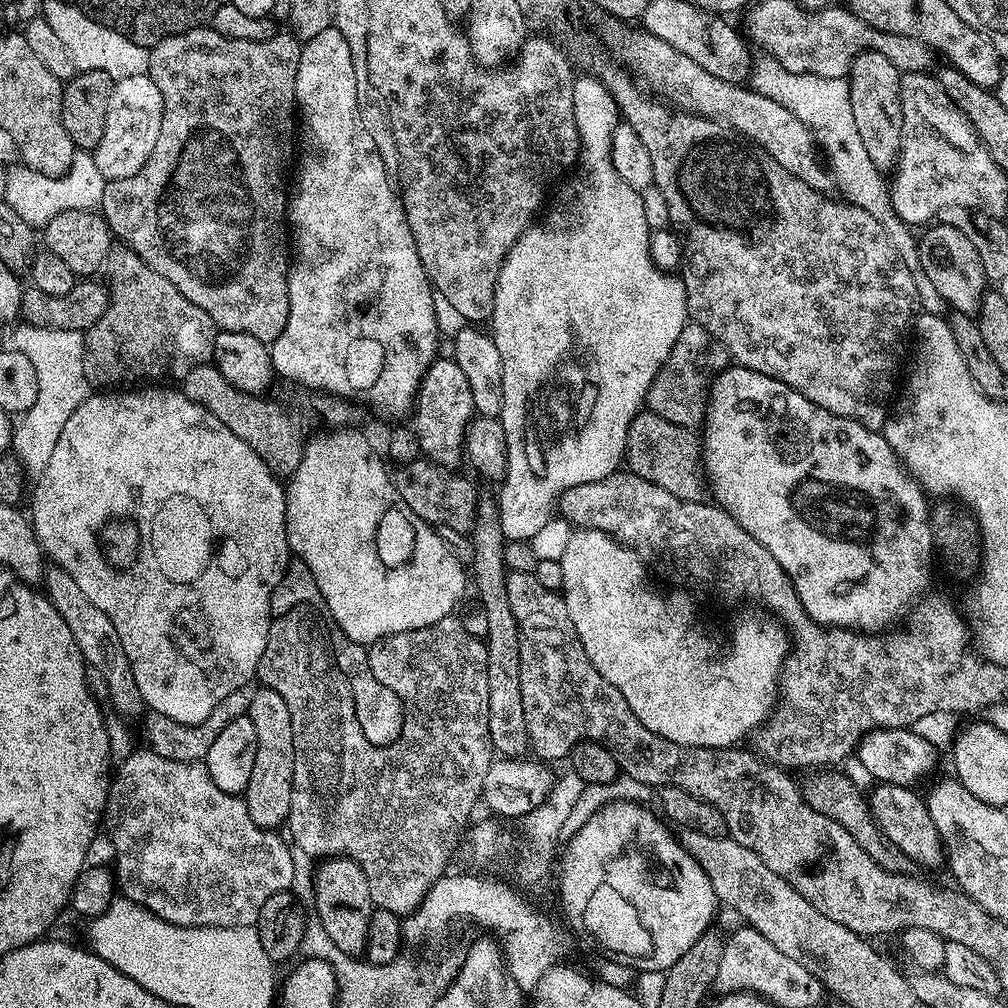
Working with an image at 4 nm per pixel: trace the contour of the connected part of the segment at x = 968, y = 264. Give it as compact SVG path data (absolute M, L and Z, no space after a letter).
M936 222L925 227L923 232L924 237L921 235L918 243L922 254L922 270L930 288L949 304L952 312L961 312L973 318L979 317L984 294L990 282L982 270L982 258L978 258L978 250L974 250L966 234L954 230L954 226Z

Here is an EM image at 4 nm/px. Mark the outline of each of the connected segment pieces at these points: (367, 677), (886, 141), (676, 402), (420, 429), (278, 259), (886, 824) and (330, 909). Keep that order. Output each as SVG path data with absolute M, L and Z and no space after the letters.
M341 628L330 630L328 637L332 643L332 653L336 659L338 670L342 670L342 674L350 686L358 726L362 730L362 734L366 734L366 742L382 747L392 744L402 734L404 722L403 702L399 700L399 696L394 694L394 690L382 686L381 682L374 678L374 674L371 673L371 668L368 665L369 649L365 645L351 640Z
M860 52L846 77L850 86L850 107L854 109L854 123L862 134L862 146L866 146L870 162L874 162L879 172L885 174L895 169L902 146L901 75L884 55Z
M691 322L685 324L682 334L678 334L678 342L674 342L674 350L670 350L670 358L666 358L650 386L647 411L683 428L699 429L708 412L708 393L712 390L712 382L729 364L728 351L706 329Z
M451 358L433 360L416 392L416 403L410 416L410 427L418 434L421 453L438 466L459 469L460 460L462 464L465 459L464 436L476 415L470 381L466 379L466 374L462 374L462 366L458 366Z
M211 26L191 28L188 32L174 34L155 44L148 53L146 75L152 79L154 86L158 86L158 94L162 94L164 103L162 130L158 130L158 142L154 142L154 150L150 158L146 158L146 166L142 166L138 174L130 178L107 181L99 207L113 237L132 248L134 254L138 254L138 258L142 258L146 266L162 274L162 278L174 282L174 286L178 286L180 293L190 298L194 306L202 306L202 310L206 310L206 314L210 314L210 318L216 323L217 329L250 334L258 338L258 342L269 346L276 341L278 334L282 334L288 317L288 269L290 267L290 229L286 223L290 199L288 159L292 156L292 139L296 136L296 124L298 128L296 75L301 47L301 41L288 30L281 31L269 40L250 42L226 38L215 32Z
M880 784L868 796L868 806L876 825L884 831L886 838L906 854L921 869L941 868L946 864L946 849L939 830L934 826L934 818L930 818L927 803L922 796L911 787L902 784Z
M333 856L321 864L324 865L321 868L319 865L314 872L315 919L322 930L326 930L330 942L338 946L338 950L348 956L363 957L368 946L370 918L374 911L370 882L366 882L362 866L358 866L358 862L348 859L347 856Z

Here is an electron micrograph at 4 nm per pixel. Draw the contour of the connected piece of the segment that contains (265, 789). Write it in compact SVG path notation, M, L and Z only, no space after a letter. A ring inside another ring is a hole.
M263 686L251 693L246 715L254 722L258 734L258 754L254 754L254 770L246 786L243 798L250 810L250 818L263 828L279 829L292 813L292 791L294 790L294 726L290 722L290 706L282 699L278 690Z

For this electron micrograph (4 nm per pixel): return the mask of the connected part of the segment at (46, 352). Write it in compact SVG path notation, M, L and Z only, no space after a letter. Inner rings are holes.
M27 322L17 323L12 330L11 347L30 358L37 374L38 394L28 412L19 417L20 424L18 420L10 448L24 465L25 473L39 474L46 470L46 462L50 462L50 454L54 454L54 446L58 446L62 426L66 426L70 414L90 395L90 385L82 370L84 333L43 328Z

